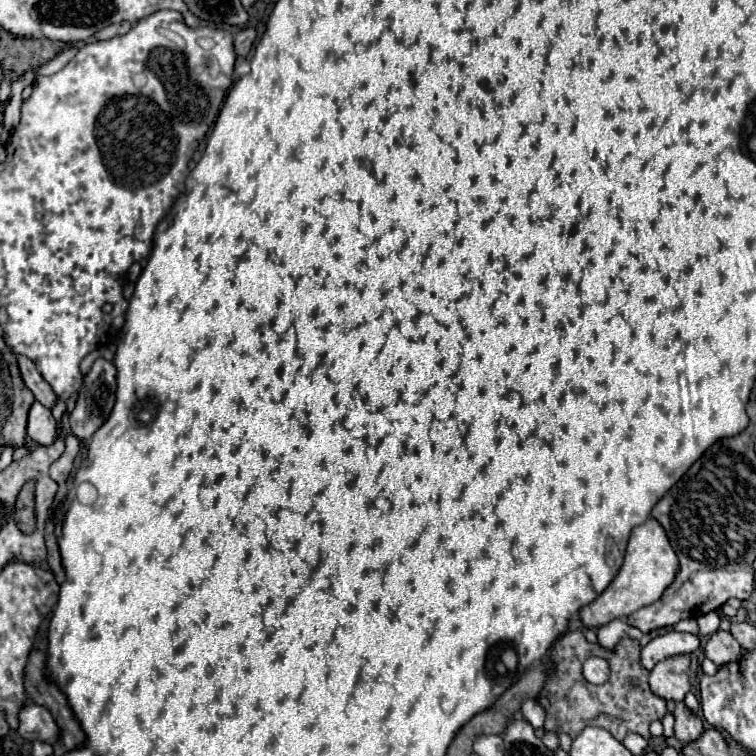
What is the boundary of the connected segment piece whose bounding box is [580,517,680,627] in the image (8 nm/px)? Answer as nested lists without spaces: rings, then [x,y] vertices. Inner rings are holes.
[[[648,517],[646,523],[632,529],[628,549],[624,555],[624,563],[622,563],[618,575],[604,589],[604,593],[600,593],[600,597],[596,597],[590,605],[582,607],[582,611],[580,611],[582,623],[586,627],[602,627],[602,625],[610,623],[612,619],[628,617],[634,611],[638,611],[640,607],[646,607],[646,605],[658,601],[662,597],[664,589],[670,587],[670,583],[674,581],[678,569],[680,569],[678,557],[664,533],[664,527],[654,517]]]

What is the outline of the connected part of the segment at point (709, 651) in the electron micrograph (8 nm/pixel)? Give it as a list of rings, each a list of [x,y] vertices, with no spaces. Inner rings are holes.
[[[716,631],[706,641],[704,653],[710,661],[714,661],[718,667],[722,667],[728,661],[738,661],[742,657],[742,647],[728,631]]]

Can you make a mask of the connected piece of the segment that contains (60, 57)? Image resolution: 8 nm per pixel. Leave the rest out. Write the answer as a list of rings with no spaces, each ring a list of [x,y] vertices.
[[[71,46],[61,51],[54,59],[37,70],[37,75],[50,75],[60,71],[78,52],[77,46]]]

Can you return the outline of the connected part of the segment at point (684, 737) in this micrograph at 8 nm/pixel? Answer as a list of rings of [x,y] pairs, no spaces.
[[[676,703],[676,709],[674,709],[674,717],[676,717],[676,723],[674,723],[674,737],[682,743],[690,743],[690,741],[696,741],[700,737],[700,733],[704,731],[702,729],[702,719],[698,715],[694,715],[684,703]]]

